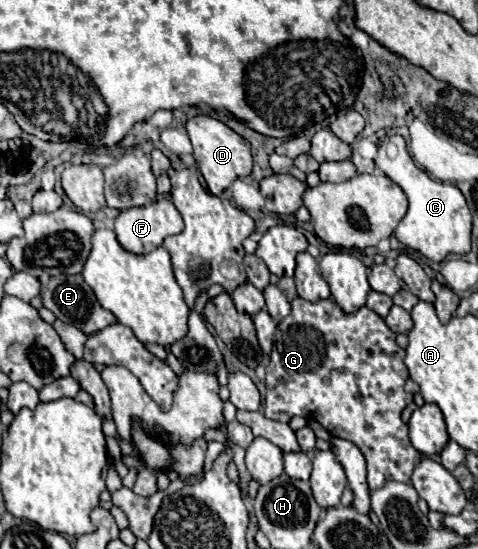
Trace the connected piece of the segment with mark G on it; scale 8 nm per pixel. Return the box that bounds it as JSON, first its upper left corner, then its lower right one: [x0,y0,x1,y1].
[264,298,422,490]

